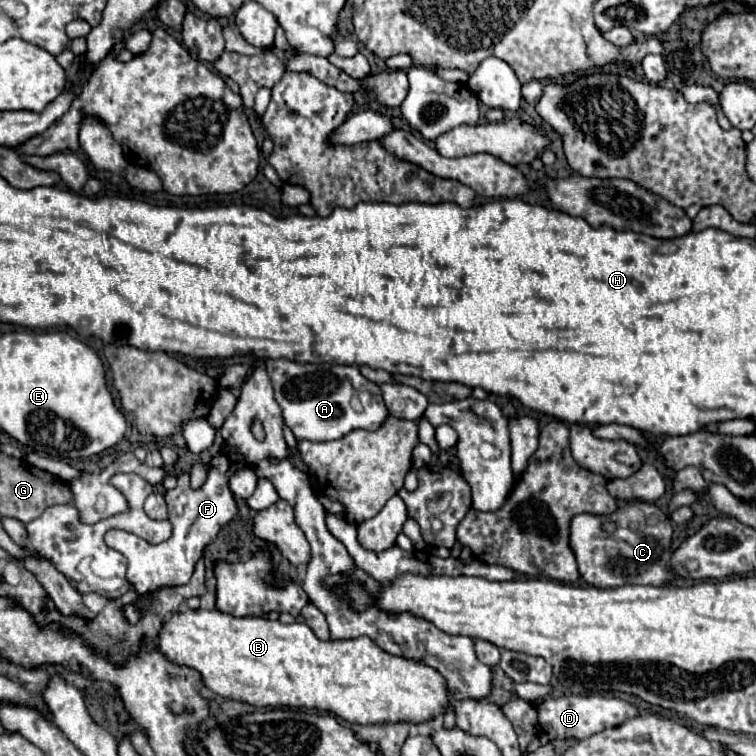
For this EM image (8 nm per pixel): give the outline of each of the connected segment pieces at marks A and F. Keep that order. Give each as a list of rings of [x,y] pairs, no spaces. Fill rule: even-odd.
[[[267,359],[267,373],[273,381],[275,399],[283,411],[283,419],[297,439],[335,441],[355,429],[375,431],[387,417],[387,407],[379,387],[369,379],[363,379],[355,365]],[[355,395],[361,403],[359,409],[353,405]]]
[[[223,445],[219,451],[215,451],[211,455],[209,469],[207,469],[207,481],[199,489],[191,489],[189,473],[181,473],[177,477],[177,487],[165,493],[169,521],[173,525],[173,535],[167,541],[153,545],[139,537],[127,537],[127,533],[119,531],[119,529],[111,529],[105,535],[105,543],[111,549],[117,549],[119,553],[123,553],[127,557],[127,561],[129,561],[127,581],[131,583],[133,591],[139,597],[157,593],[163,587],[177,587],[177,585],[189,583],[197,561],[203,557],[205,547],[209,543],[213,543],[213,539],[219,535],[221,527],[227,525],[239,511],[235,497],[231,495],[231,489],[227,487],[227,483],[229,483],[229,477],[239,467],[245,467],[245,465],[247,465],[247,461],[243,459],[243,455],[239,455],[239,451],[235,451],[235,447]]]

